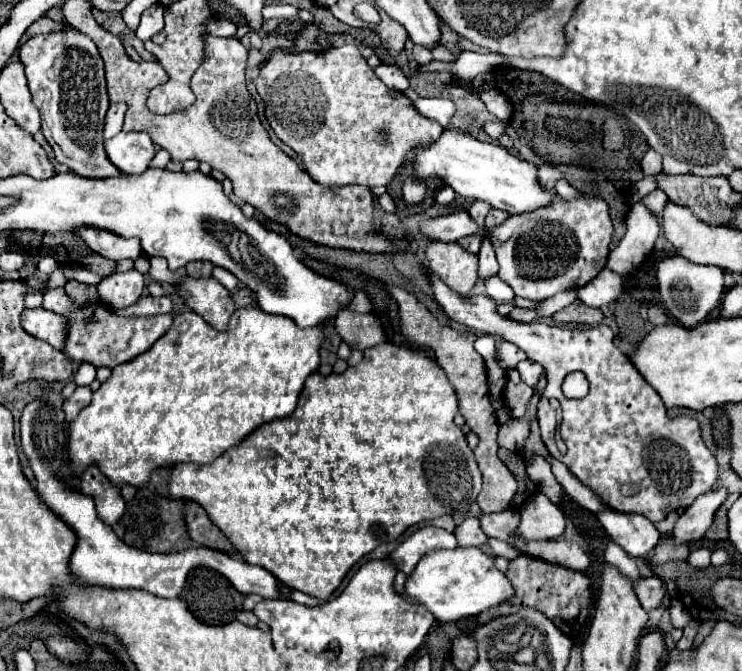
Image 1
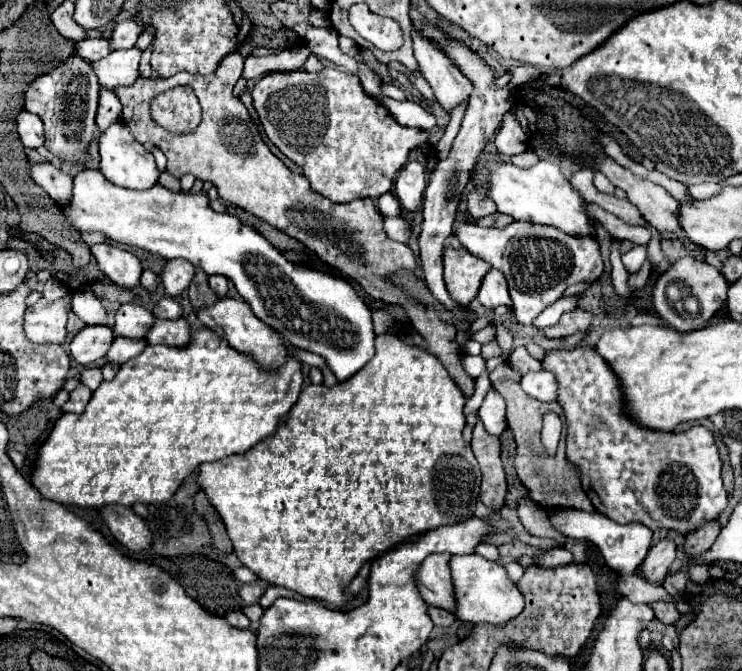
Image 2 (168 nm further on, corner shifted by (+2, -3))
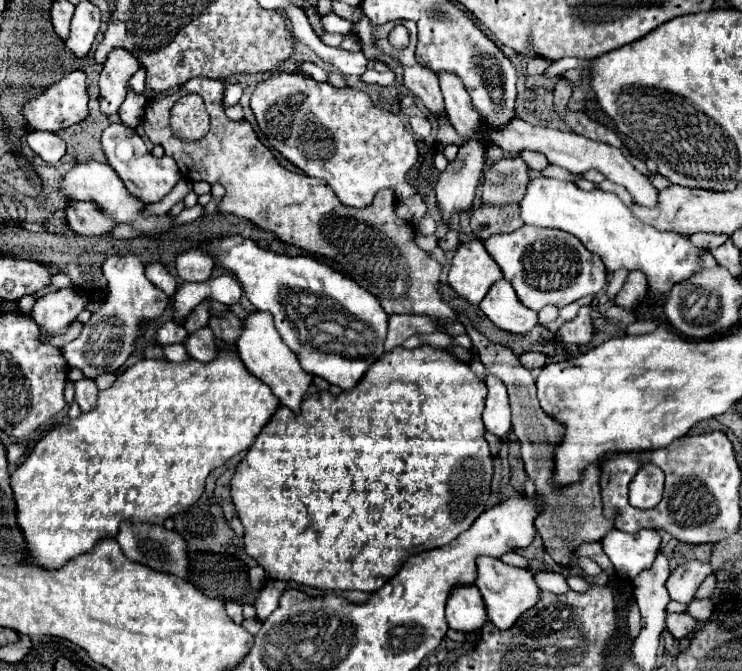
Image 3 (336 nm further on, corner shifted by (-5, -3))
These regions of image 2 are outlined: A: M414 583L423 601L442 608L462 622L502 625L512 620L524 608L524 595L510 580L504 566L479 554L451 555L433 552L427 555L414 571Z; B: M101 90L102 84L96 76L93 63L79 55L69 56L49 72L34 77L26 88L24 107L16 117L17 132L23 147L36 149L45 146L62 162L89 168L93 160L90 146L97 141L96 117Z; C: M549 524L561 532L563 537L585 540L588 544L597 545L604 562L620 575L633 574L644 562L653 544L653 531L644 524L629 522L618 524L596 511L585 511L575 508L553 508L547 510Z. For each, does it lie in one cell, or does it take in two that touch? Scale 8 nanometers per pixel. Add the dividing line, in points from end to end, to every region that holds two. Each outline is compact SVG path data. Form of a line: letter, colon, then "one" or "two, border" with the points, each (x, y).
A: two, border (452, 555), (448, 561), (448, 568), (450, 599), (454, 612)
B: two, border (24, 107), (34, 113), (42, 122), (43, 145)
C: one

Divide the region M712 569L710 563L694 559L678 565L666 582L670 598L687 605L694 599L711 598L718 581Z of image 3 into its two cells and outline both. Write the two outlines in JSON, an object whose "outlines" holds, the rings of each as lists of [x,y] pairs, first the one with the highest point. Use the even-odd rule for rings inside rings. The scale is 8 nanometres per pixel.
{"outlines":[[[[690,560],[672,570],[666,582],[670,598],[676,602],[689,605],[695,599],[697,588],[706,576],[713,573],[710,563]]],[[[714,573],[706,576],[706,578],[702,581],[702,584],[700,584],[700,587],[697,588],[695,599],[701,600],[711,598],[712,595],[715,594],[717,581],[718,579]]]]}

